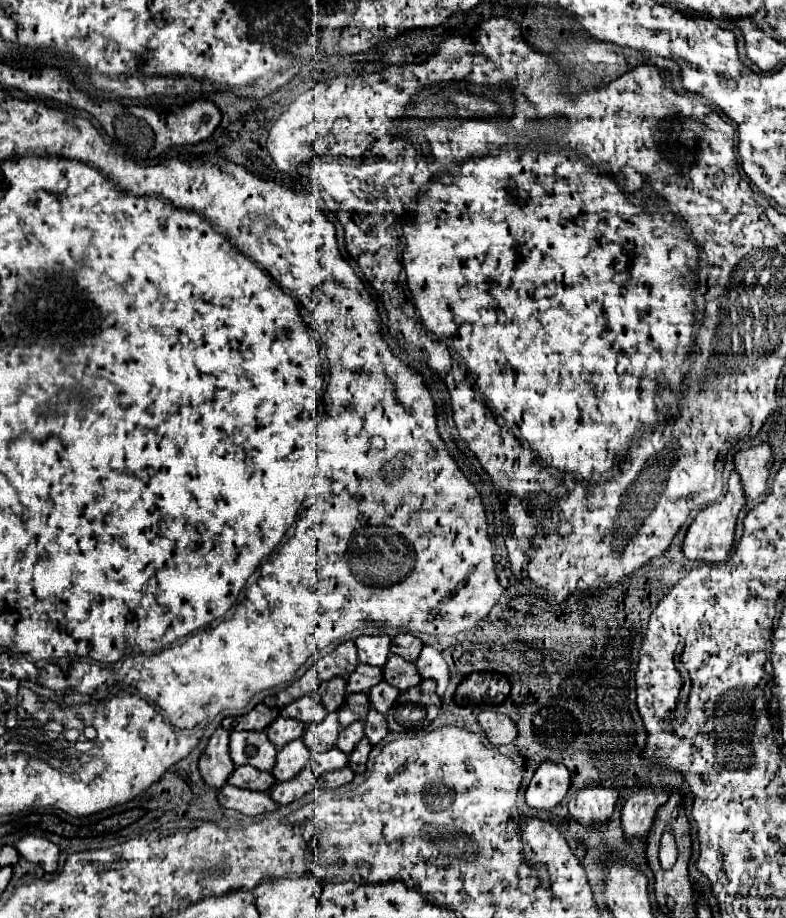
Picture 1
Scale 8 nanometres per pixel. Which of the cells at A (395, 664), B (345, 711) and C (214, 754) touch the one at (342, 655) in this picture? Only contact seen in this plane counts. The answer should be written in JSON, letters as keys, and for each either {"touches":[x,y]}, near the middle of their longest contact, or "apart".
{"A":"apart","B":"apart","C":"apart"}

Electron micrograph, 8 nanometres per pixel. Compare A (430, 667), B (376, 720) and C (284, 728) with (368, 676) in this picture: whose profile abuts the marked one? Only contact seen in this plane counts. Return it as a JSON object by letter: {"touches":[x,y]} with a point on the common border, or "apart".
{"A":"apart","B":"apart","C":"apart"}

